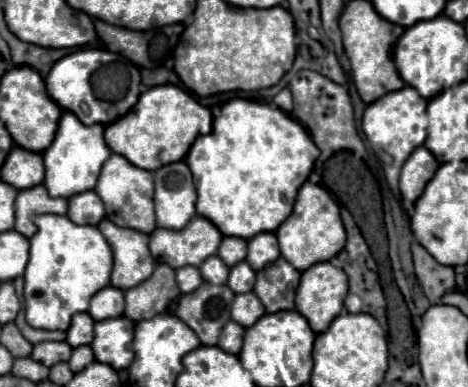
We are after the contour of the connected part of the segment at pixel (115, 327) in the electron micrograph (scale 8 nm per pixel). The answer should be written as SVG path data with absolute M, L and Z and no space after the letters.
M115 317L95 323L95 339L91 349L99 363L111 365L115 371L129 367L133 361L133 351L129 349L133 339L135 323L127 317Z

